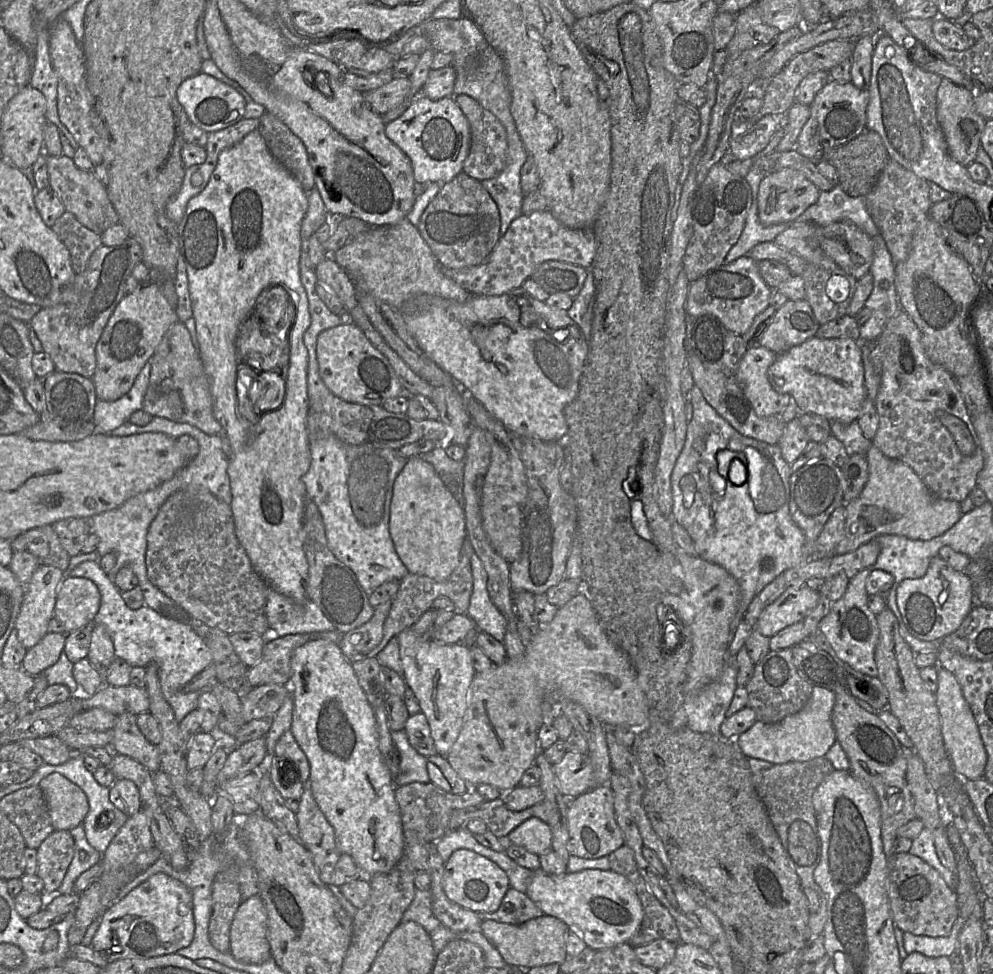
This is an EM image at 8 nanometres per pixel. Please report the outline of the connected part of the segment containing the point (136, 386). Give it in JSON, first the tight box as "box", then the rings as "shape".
{"box":[93,362,151,433],"shape":[[[147,362],[137,375],[131,389],[115,401],[97,399],[93,422],[96,432],[111,433],[128,422],[131,414],[142,410],[143,398],[149,383],[151,364]]]}

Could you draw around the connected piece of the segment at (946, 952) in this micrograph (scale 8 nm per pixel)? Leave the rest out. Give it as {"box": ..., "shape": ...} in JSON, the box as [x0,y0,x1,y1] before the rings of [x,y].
{"box":[903,915,966,957],"shape":[[[958,915],[949,935],[931,937],[915,935],[904,932],[903,942],[905,951],[909,953],[919,952],[929,957],[949,956],[958,952],[958,935],[963,928],[966,919]]]}

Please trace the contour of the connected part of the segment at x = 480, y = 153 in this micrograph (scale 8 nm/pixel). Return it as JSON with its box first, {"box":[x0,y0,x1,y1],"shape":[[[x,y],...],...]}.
{"box":[454,95,507,181],"shape":[[[467,95],[454,96],[470,126],[471,142],[469,152],[463,162],[462,172],[479,181],[494,178],[505,166],[507,151],[507,135],[501,122],[477,101]]]}

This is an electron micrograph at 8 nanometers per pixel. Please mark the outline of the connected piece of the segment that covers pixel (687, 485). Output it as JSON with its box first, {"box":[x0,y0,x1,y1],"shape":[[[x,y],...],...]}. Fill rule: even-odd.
{"box":[670,386,806,635],"shape":[[[693,386],[689,396],[689,403],[692,406],[692,418],[687,422],[686,426],[686,436],[684,446],[675,462],[673,470],[670,475],[671,482],[671,493],[672,493],[672,508],[670,518],[681,525],[689,534],[691,539],[694,542],[695,554],[700,558],[718,564],[725,568],[739,583],[741,591],[741,602],[738,608],[738,611],[731,623],[731,635],[735,633],[737,626],[744,619],[744,614],[751,604],[752,600],[756,596],[756,587],[760,574],[762,573],[762,561],[765,558],[771,558],[774,560],[775,566],[773,569],[776,569],[776,577],[778,577],[784,571],[803,565],[806,560],[805,555],[805,542],[806,538],[803,531],[794,521],[790,513],[790,477],[792,474],[791,465],[789,465],[784,458],[782,457],[781,449],[778,445],[770,445],[764,442],[760,442],[753,438],[749,438],[740,434],[735,430],[724,418],[722,418],[704,399],[701,391],[697,386]],[[736,452],[742,452],[745,455],[745,460],[741,461],[745,466],[746,470],[746,481],[741,485],[735,485],[731,480],[728,479],[728,471],[730,463],[733,460],[739,460],[736,457]]]}

